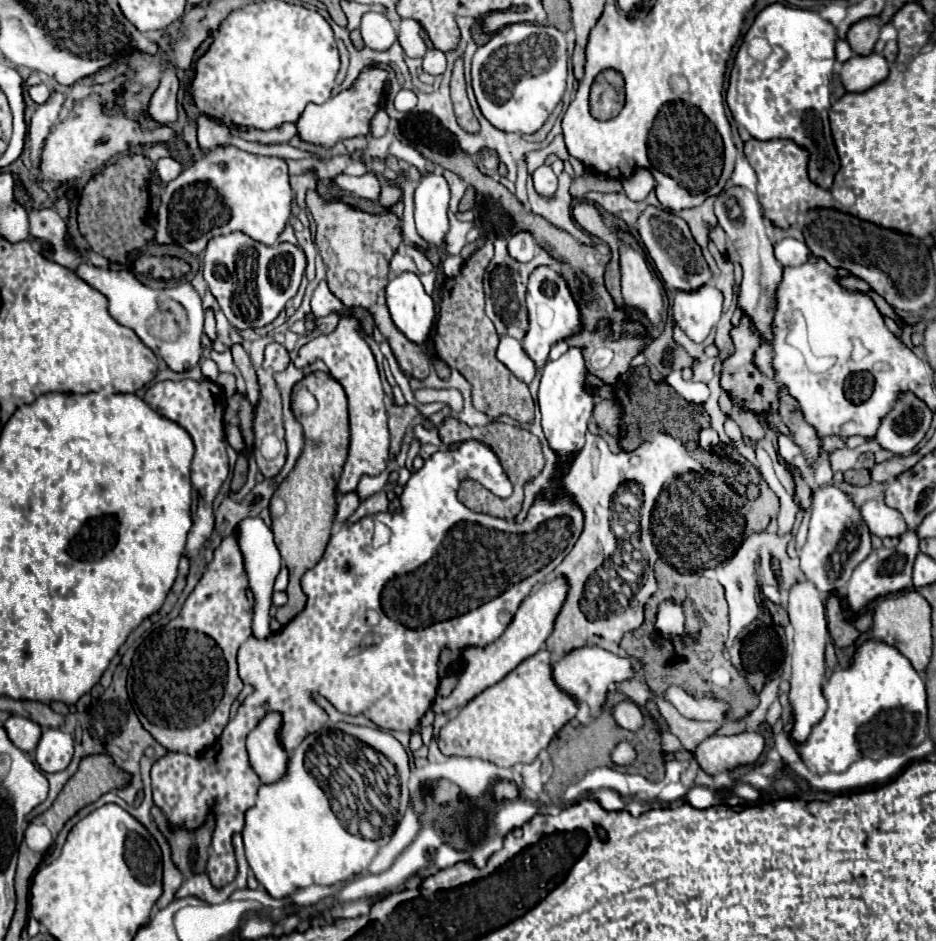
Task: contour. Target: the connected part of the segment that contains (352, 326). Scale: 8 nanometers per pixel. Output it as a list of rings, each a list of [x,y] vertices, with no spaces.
[[[342,316],[336,330],[324,336],[316,336],[300,348],[296,358],[296,368],[306,368],[314,360],[324,360],[332,376],[344,388],[350,408],[350,452],[338,482],[338,494],[346,494],[356,490],[362,474],[380,474],[384,472],[389,459],[390,432],[384,404],[384,390],[380,382],[380,374],[376,368],[374,354],[366,344],[360,332],[360,320],[354,316]]]

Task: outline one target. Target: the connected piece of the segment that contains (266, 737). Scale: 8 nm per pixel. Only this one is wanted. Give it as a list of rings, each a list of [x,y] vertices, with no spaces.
[[[278,714],[266,716],[266,720],[262,720],[262,724],[258,724],[258,728],[254,728],[246,740],[250,764],[262,784],[272,784],[274,780],[282,778],[282,772],[286,772],[288,756],[276,738],[280,722],[282,720]]]

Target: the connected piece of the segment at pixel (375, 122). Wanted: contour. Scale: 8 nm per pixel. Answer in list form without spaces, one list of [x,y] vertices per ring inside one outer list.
[[[380,108],[380,110],[376,112],[376,116],[372,118],[370,134],[372,134],[372,136],[384,136],[384,134],[386,134],[386,128],[388,128],[388,122],[390,122],[390,118],[388,118],[386,110]]]

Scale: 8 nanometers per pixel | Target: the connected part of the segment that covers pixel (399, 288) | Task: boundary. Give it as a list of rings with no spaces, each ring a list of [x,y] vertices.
[[[404,272],[390,278],[386,286],[386,304],[396,328],[416,346],[426,346],[436,310],[418,276]]]

